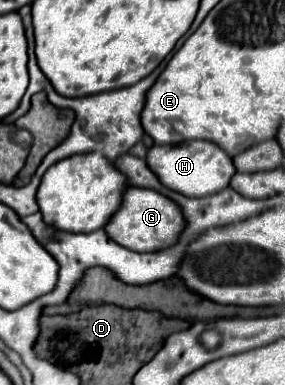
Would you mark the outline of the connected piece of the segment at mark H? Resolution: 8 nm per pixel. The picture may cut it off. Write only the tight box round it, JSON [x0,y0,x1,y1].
[146,140,236,198]

